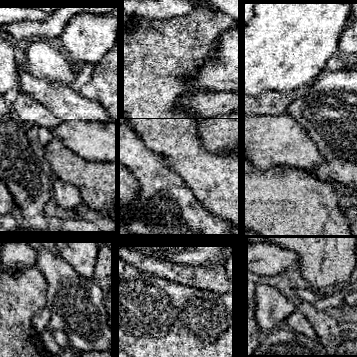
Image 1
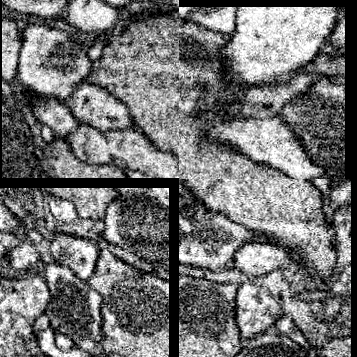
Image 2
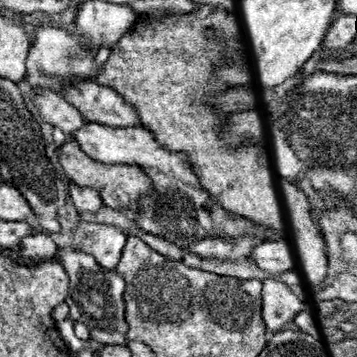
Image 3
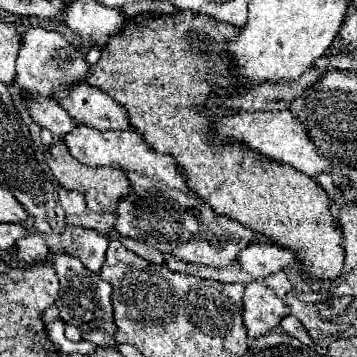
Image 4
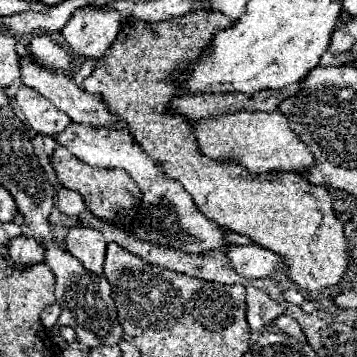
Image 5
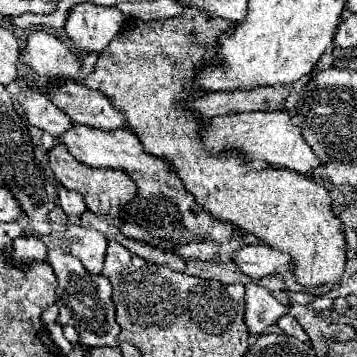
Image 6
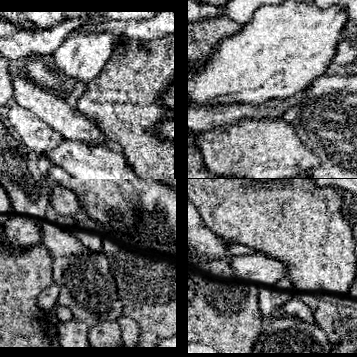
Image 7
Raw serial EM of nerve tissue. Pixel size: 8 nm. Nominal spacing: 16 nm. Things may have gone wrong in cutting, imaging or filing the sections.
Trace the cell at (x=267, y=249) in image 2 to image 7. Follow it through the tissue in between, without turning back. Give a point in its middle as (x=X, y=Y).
(x=258, y=272)

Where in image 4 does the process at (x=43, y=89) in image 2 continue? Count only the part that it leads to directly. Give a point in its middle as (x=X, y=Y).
(x=48, y=65)

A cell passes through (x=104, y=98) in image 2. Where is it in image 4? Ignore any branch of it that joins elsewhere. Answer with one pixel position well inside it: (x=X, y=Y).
(x=89, y=106)

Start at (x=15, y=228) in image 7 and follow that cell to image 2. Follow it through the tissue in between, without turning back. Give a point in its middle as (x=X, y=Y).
(x=25, y=258)

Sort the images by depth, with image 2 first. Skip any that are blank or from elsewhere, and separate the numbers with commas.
2, 4, 3, 6, 1, 5, 7

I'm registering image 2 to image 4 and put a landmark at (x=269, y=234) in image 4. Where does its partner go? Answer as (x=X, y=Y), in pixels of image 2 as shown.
(x=262, y=234)

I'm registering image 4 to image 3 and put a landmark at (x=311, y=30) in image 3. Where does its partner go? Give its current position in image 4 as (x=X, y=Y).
(x=323, y=27)

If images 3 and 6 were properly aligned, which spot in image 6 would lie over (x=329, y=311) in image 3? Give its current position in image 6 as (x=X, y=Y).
(x=342, y=308)

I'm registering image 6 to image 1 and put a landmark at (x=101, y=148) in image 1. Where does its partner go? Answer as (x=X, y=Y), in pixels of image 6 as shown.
(x=105, y=155)

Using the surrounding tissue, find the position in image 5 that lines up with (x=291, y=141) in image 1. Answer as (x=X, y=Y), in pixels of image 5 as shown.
(x=285, y=144)

